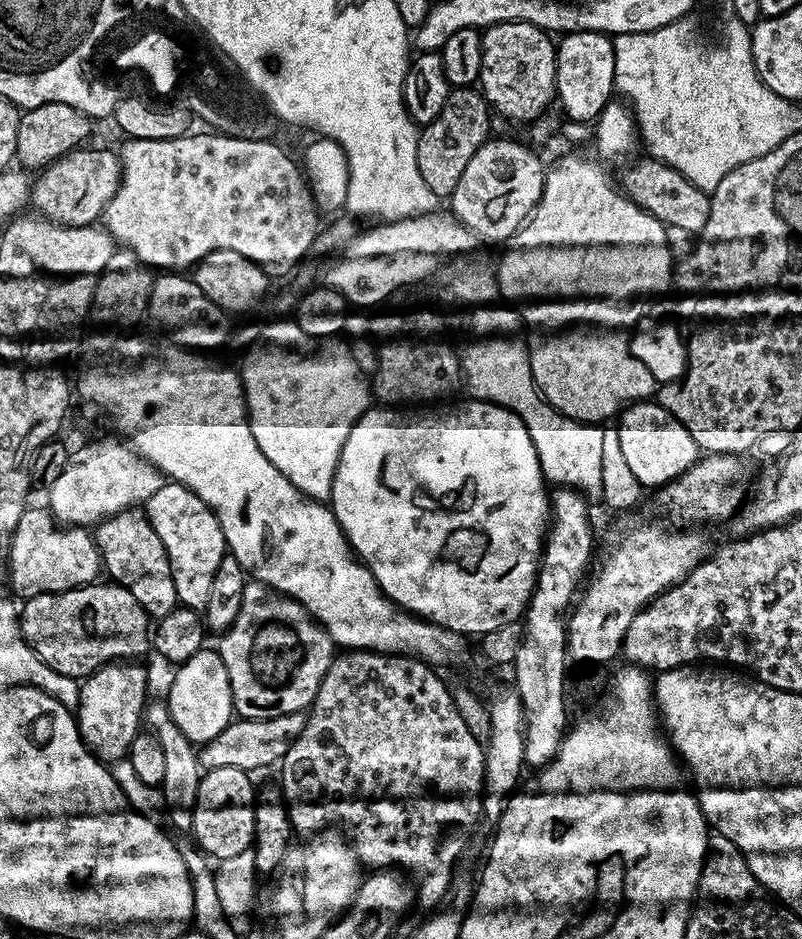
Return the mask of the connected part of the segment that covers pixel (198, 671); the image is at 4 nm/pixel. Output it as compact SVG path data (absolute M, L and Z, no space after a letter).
M200 649L198 654L179 665L175 672L168 696L166 695L171 717L192 743L212 741L232 722L235 713L229 674L219 651Z

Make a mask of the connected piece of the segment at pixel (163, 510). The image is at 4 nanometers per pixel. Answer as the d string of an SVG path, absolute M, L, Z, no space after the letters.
M165 482L162 490L158 490L158 494L148 500L146 511L150 526L154 526L154 534L158 534L158 538L162 538L162 546L166 546L177 601L183 607L203 610L210 602L210 588L214 586L218 562L222 562L226 554L218 518L210 506L198 498L198 494L175 482Z

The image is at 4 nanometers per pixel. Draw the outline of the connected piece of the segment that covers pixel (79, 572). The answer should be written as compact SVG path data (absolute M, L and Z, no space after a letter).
M30 506L18 521L12 539L7 541L8 580L17 597L29 600L38 594L65 592L93 583L101 575L102 561L93 533L87 528L61 526L47 507Z

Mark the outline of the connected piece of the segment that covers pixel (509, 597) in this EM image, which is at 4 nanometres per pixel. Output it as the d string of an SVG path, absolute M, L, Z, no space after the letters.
M467 399L449 412L444 406L440 406L437 407L440 408L437 412L421 411L424 412L421 416L396 416L397 409L392 406L365 408L342 446L332 483L330 507L348 543L352 545L353 553L371 570L372 576L389 600L405 612L431 620L433 624L441 624L452 632L483 634L517 623L525 615L528 600L536 588L536 575L540 571L546 533L550 528L550 488L540 469L534 442L524 423L502 406L490 404L486 400Z

